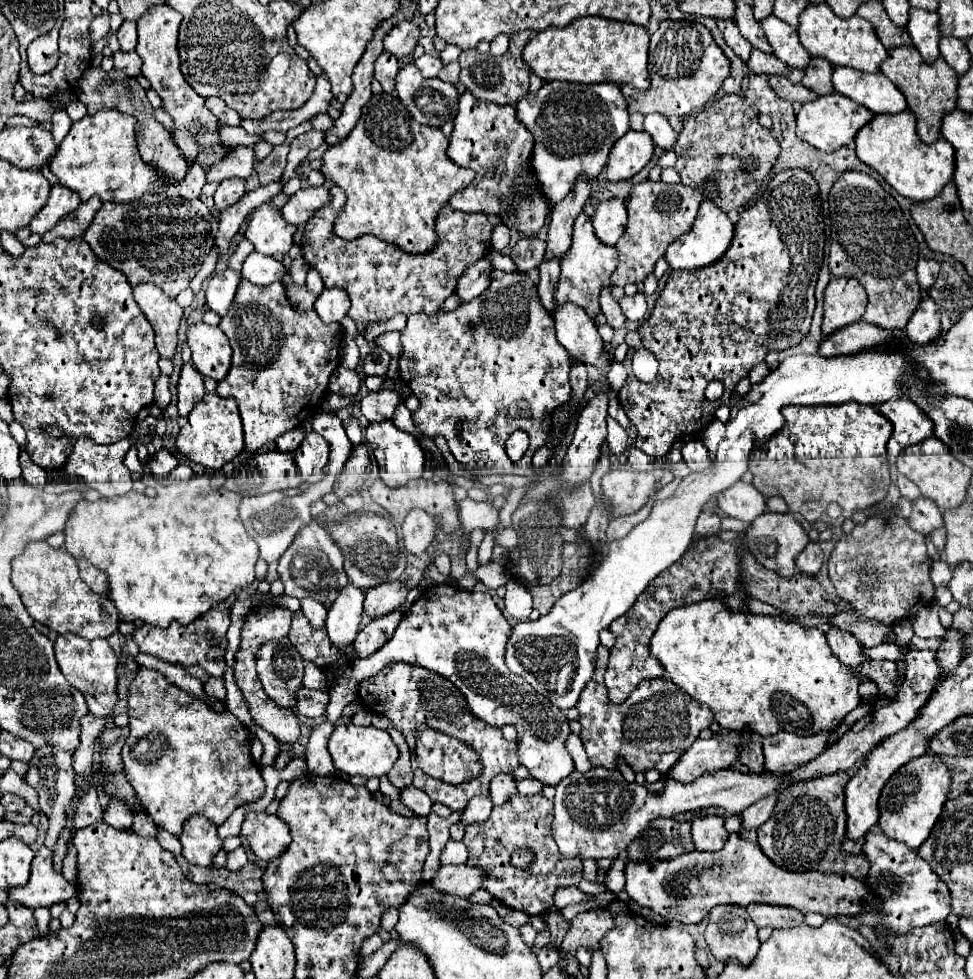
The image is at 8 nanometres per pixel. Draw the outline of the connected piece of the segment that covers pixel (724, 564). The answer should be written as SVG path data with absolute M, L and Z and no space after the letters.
M719 536L697 538L687 548L685 556L677 560L671 568L661 572L649 588L639 596L637 604L621 618L611 624L611 632L615 634L615 646L611 648L607 672L605 672L605 686L609 690L609 700L613 704L621 704L627 696L637 688L641 680L661 678L665 670L653 656L649 656L649 640L657 630L659 620L677 606L687 606L693 602L701 602L705 598L717 598L725 604L725 608L735 612L749 612L747 608L747 592L739 590L737 584L741 582L741 550L747 546L747 540L731 540L723 542Z

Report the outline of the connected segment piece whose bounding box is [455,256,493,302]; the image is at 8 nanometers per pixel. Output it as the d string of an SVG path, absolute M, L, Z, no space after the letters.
M489 256L471 264L465 270L465 274L459 278L459 284L457 284L457 290L455 290L459 294L459 298L463 302L469 302L469 300L477 298L489 286L491 272L493 272L493 264L491 264Z

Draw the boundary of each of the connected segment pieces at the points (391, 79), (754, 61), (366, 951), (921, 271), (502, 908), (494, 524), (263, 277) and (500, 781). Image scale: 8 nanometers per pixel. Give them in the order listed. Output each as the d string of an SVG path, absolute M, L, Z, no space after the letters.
M383 52L375 62L375 80L381 82L385 92L393 92L395 88L395 76L399 72L399 62L393 54Z
M753 50L747 62L747 68L753 74L767 74L767 76L789 76L789 80L793 82L801 82L803 78L803 70L801 68L787 68L787 64L783 64L777 56L773 54L765 54L761 50Z
M373 934L373 936L369 936L369 938L363 942L363 946L361 946L361 954L363 954L363 956L373 954L373 952L377 952L377 950L381 948L381 944L383 944L381 936L379 936L379 934Z
M919 260L917 264L917 280L923 290L929 290L939 274L939 262L935 260Z
M493 900L491 902L491 906L497 910L497 914L503 918L503 920L507 920L507 924L511 924L511 926L523 926L523 924L527 924L529 922L529 914L527 912L519 912L519 910L511 910L511 908L507 908L503 902L499 902L499 900Z
M467 498L459 504L459 518L465 532L481 528L487 534L499 528L499 512L493 508L491 502L475 502Z
M259 252L249 254L243 264L243 278L257 286L265 286L275 280L281 280L285 274L287 274L287 268L283 266L283 262L277 262L275 258L263 256Z
M497 774L491 780L491 790L489 792L491 792L491 798L493 798L493 804L495 806L501 806L507 800L511 800L517 794L513 774Z

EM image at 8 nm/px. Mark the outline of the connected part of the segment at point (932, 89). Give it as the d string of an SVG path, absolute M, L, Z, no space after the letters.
M901 46L887 50L887 58L879 68L907 98L909 110L917 118L917 136L925 144L933 144L941 138L941 120L947 112L955 110L957 106L957 74L947 62L939 56L933 64L925 64L919 52L913 46Z

